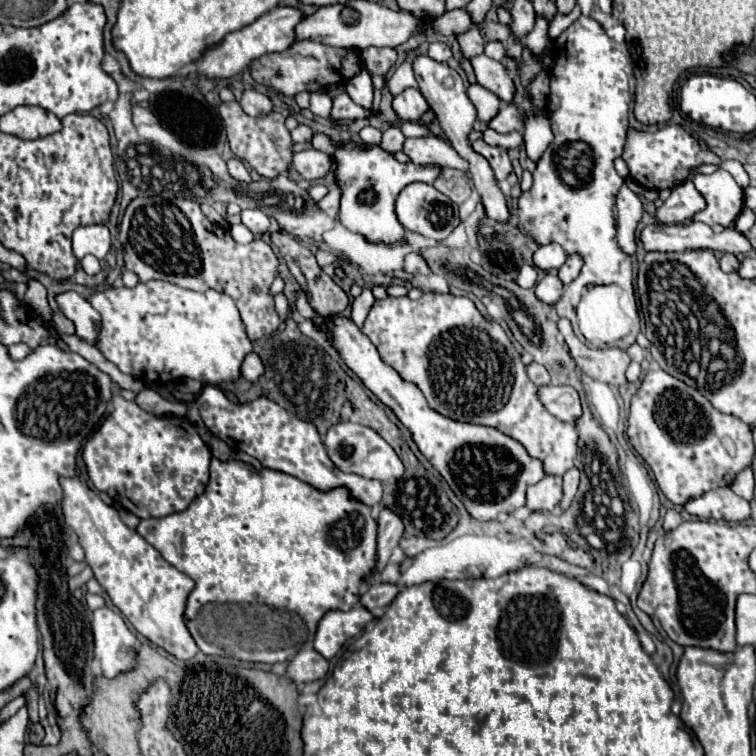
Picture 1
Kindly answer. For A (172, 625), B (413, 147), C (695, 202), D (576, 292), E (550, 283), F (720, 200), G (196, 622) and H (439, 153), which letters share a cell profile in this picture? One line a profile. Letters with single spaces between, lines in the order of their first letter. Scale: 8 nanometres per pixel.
A
B H
C
D
E
F
G

